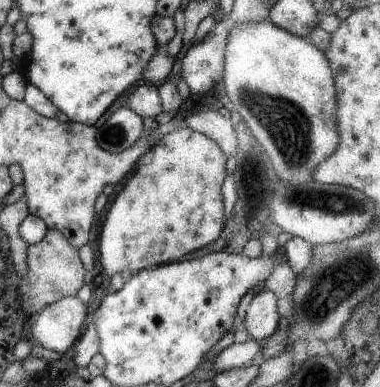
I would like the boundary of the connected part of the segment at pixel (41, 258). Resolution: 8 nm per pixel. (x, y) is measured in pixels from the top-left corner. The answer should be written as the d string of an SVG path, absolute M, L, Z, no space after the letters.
M48 229L47 233L34 244L26 248L27 274L20 277L19 295L21 295L21 307L29 311L28 319L35 317L43 306L53 303L65 296L75 296L83 283L85 269L79 259L77 250L67 243L61 233Z

